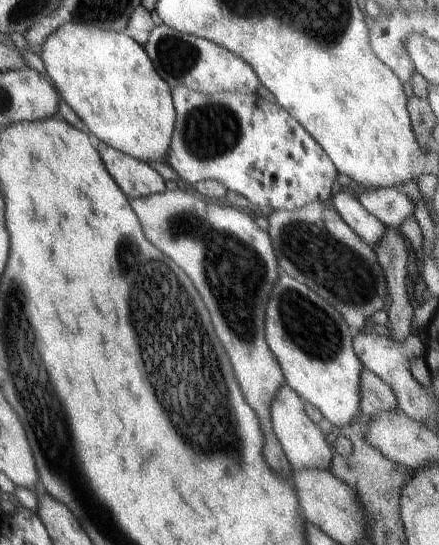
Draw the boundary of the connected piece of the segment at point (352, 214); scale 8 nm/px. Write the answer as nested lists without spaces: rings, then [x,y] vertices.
[[[336,188],[330,198],[343,222],[347,223],[371,248],[384,235],[385,226],[372,214],[365,210],[358,201],[358,197],[350,190]]]

